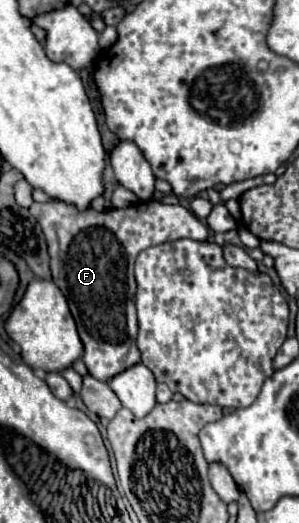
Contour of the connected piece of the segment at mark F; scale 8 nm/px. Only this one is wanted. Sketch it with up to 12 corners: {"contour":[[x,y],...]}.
{"contour":[[157,199],[105,213],[33,203],[83,363],[141,359],[135,257],[209,231]]}

